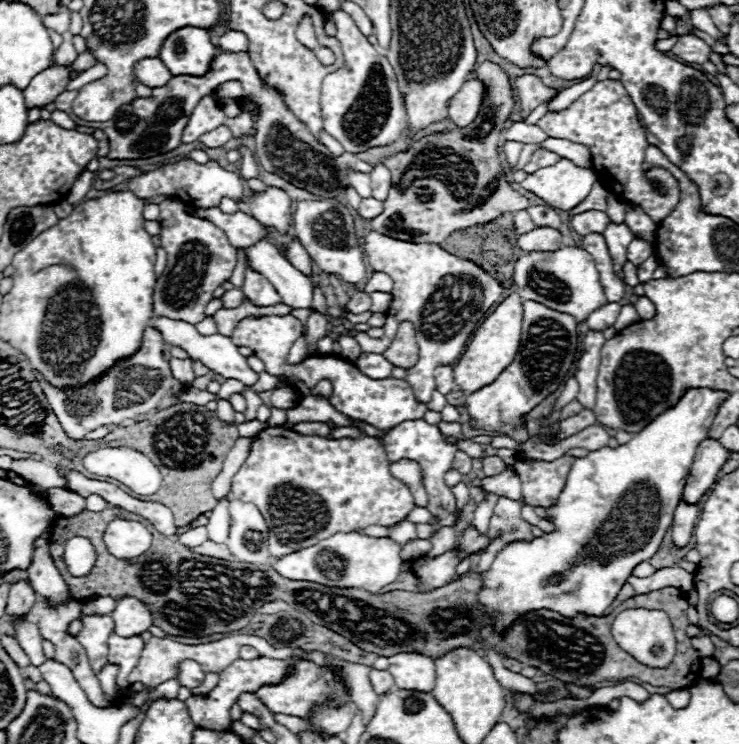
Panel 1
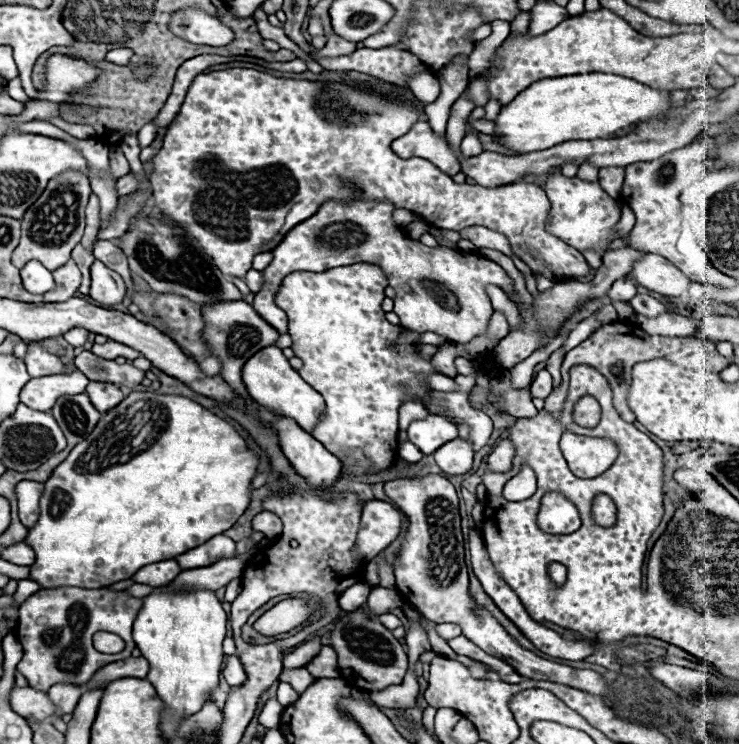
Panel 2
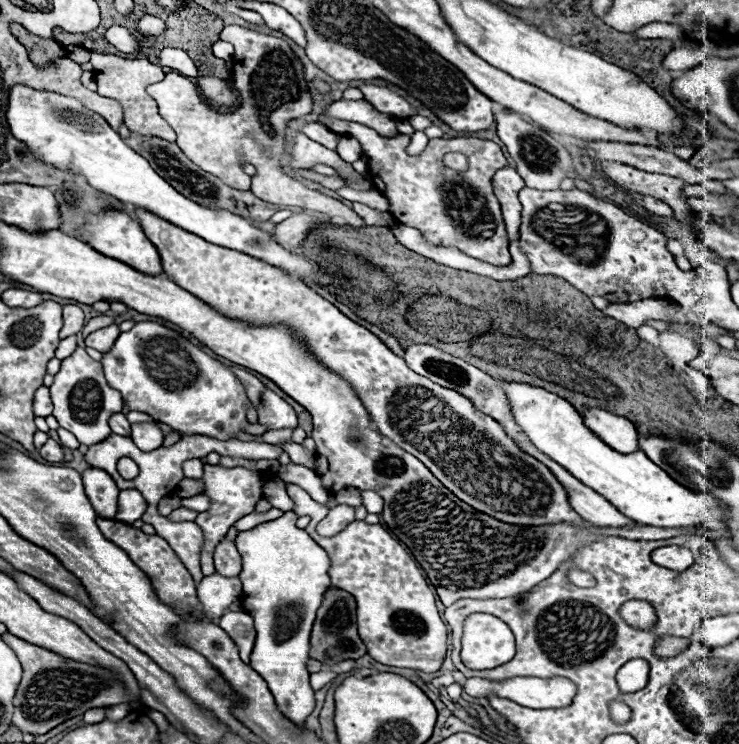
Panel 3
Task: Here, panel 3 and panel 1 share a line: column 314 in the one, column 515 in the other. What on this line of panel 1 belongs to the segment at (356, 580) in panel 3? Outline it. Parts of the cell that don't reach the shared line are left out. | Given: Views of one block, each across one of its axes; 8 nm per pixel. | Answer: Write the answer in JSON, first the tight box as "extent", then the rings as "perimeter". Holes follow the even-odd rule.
{"extent":[476,498,532,574],"perimeter":[[[498,498],[494,514],[490,518],[490,536],[496,536],[498,530],[502,530],[502,536],[496,538],[488,550],[480,556],[480,562],[476,566],[476,574],[482,574],[484,570],[488,570],[488,566],[492,564],[492,560],[496,558],[496,554],[508,544],[508,542],[516,542],[516,540],[530,540],[532,538],[532,526],[521,516],[522,503],[516,500],[508,500],[508,498]]]}

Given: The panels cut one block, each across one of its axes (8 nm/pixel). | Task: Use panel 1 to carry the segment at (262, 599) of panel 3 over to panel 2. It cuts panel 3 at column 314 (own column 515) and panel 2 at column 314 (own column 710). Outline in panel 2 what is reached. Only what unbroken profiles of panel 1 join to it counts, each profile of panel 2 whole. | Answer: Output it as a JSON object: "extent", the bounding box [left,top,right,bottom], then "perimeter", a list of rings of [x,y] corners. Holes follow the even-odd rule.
{"extent":[242,346,324,432],"perimeter":[[[268,346],[256,352],[252,358],[248,358],[248,362],[242,368],[242,382],[252,400],[256,400],[262,406],[268,406],[278,416],[288,416],[296,420],[296,424],[306,432],[312,432],[314,424],[324,414],[324,398],[300,378],[300,374],[290,366],[282,350],[276,346]]]}

